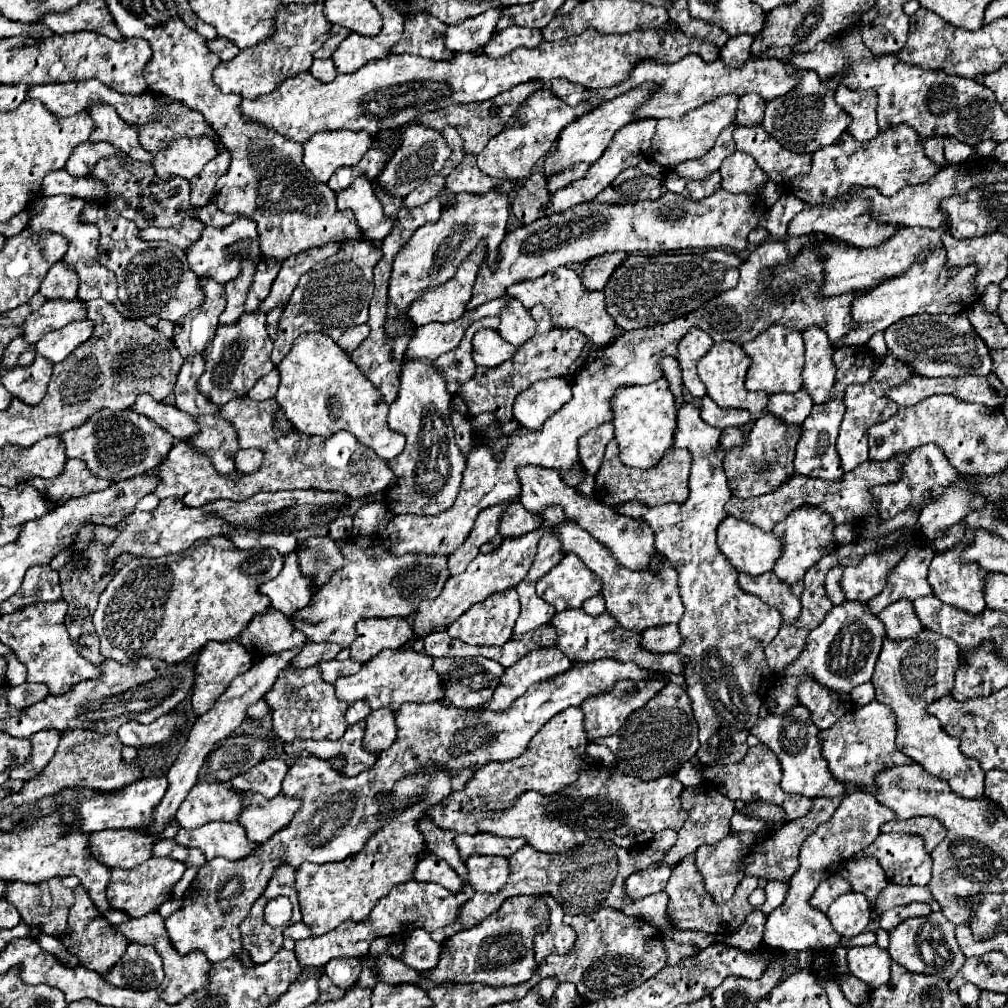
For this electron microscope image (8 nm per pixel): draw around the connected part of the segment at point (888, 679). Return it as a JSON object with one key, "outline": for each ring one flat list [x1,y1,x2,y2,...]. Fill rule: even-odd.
{"outline":[[923,629,913,643,885,639,871,683,875,687,875,699,891,707,897,715,897,745,899,751,921,763,931,775,947,781,951,789,969,799,983,797,985,773,975,759,967,759,959,751,959,739,947,735,941,729,939,719,927,711,927,705,949,695,955,683,955,671,959,667,959,647,953,639,947,639,935,631]]}

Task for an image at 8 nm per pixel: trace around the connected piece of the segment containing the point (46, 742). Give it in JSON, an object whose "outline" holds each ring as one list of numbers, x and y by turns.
{"outline":[[53,729,51,731,39,731,39,735,31,737,31,743,33,743,31,759,27,759,27,763,23,767,15,767,15,771,11,771,11,777,23,779,23,781,35,779,45,769,45,765,51,761,51,757,55,755,59,739,61,739,61,735]]}

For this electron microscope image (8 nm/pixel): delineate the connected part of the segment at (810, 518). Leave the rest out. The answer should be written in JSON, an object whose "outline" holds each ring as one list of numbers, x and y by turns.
{"outline":[[801,505,799,509,791,511,787,515,787,519,779,521,775,525,775,533,779,533,779,537,783,537,783,555,779,557,777,567,773,569,773,573,783,579,785,583,795,583,801,581,803,575,823,557,829,555,835,549,835,537,833,537,833,529,835,523,831,519,829,513,825,513,819,507,813,505]]}

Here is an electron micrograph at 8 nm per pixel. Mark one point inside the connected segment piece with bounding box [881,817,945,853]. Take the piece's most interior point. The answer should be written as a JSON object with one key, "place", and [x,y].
{"place":[930,830]}

